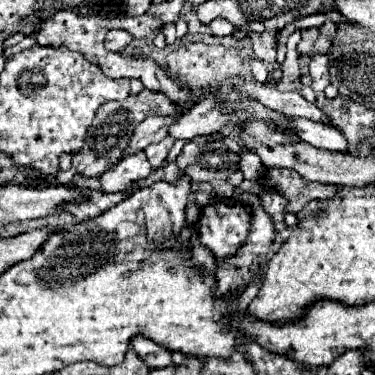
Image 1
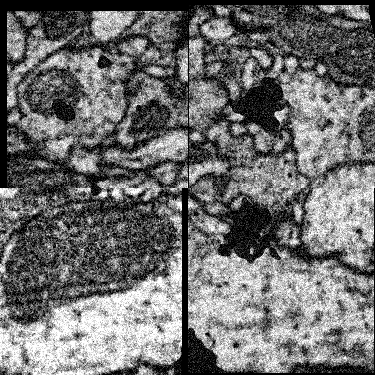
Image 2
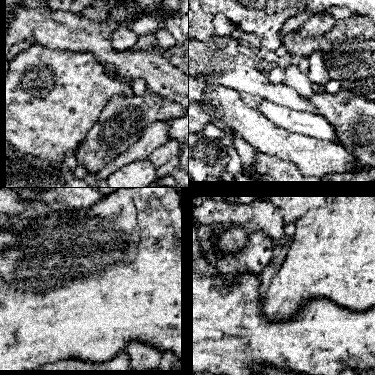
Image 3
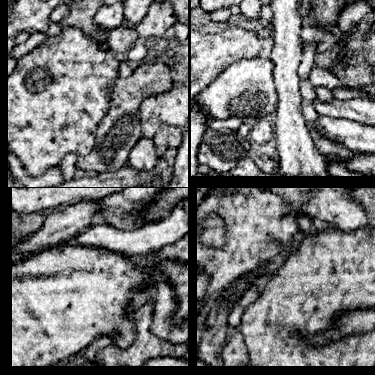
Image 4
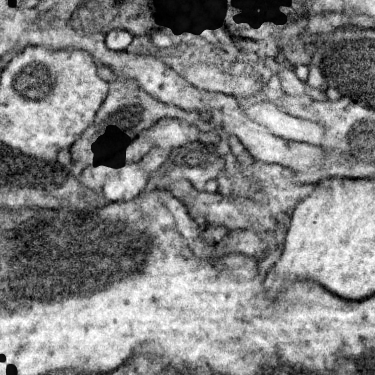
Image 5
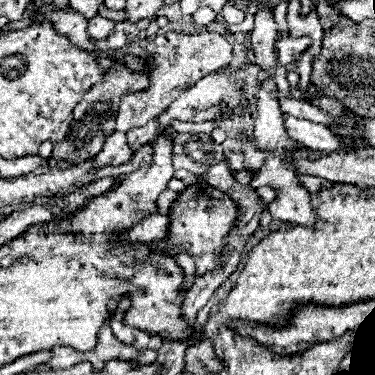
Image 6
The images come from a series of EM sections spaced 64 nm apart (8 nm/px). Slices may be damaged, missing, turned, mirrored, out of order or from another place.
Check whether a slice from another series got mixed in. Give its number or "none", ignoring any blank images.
none

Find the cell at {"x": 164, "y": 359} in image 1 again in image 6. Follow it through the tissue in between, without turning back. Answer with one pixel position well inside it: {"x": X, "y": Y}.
{"x": 124, "y": 332}

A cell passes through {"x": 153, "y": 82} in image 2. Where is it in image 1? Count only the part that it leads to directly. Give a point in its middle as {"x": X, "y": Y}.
{"x": 115, "y": 123}

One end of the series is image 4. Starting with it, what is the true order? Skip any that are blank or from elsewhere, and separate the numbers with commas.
4, 6, 1, 3, 5, 2

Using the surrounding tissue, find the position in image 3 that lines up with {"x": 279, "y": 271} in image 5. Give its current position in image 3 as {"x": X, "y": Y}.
{"x": 284, "y": 280}

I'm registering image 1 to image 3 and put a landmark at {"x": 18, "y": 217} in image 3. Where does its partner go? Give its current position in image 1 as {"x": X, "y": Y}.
{"x": 25, "y": 223}

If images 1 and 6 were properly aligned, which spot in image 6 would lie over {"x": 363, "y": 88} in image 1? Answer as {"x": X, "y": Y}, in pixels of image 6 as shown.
{"x": 345, "y": 83}

